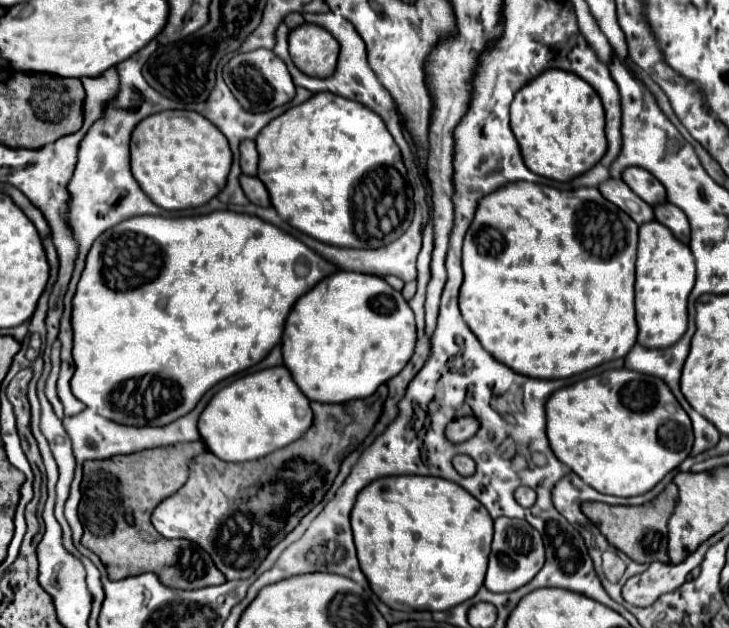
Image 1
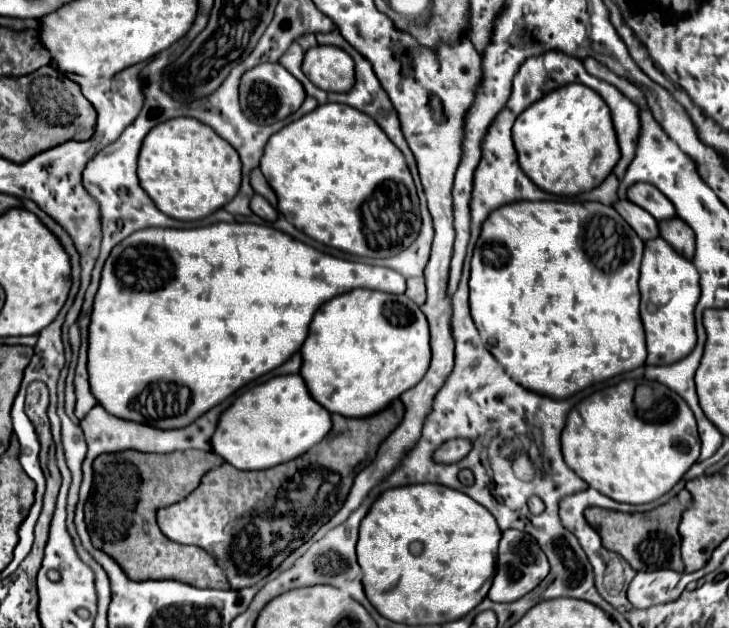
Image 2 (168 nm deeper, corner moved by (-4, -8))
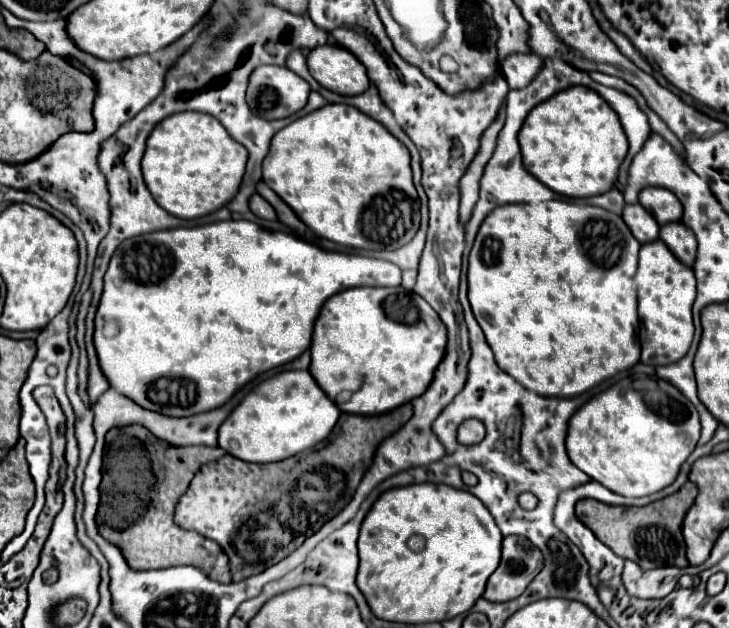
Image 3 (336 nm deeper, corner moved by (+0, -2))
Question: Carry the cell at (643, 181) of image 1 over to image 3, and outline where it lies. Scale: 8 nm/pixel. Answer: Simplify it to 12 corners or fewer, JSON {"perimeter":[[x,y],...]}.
{"perimeter":[[646,187],[640,205],[660,225],[682,219],[668,189]]}

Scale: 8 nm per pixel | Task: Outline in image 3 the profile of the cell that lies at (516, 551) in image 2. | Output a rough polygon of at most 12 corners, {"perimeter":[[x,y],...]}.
{"perimeter":[[504,537],[484,599],[520,597],[542,555],[524,537]]}

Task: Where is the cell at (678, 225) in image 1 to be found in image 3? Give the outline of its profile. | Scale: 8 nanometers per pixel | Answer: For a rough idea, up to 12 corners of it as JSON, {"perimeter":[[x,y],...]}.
{"perimeter":[[684,223],[660,227],[660,239],[686,267],[696,261],[696,237]]}

